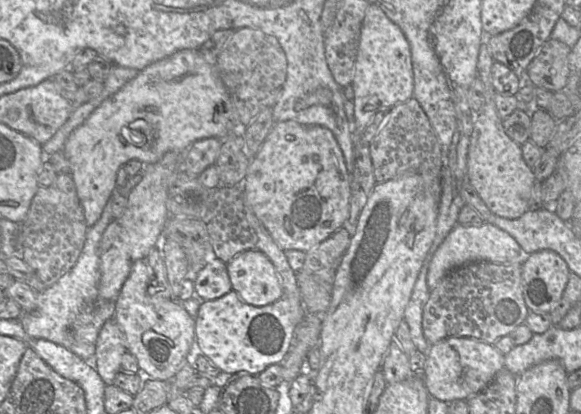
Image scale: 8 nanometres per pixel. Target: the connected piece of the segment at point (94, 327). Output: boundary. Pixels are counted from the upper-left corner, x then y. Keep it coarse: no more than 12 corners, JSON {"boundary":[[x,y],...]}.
{"boundary":[[112,196],[75,265],[18,318],[31,339],[93,363],[115,301],[98,301]]}

